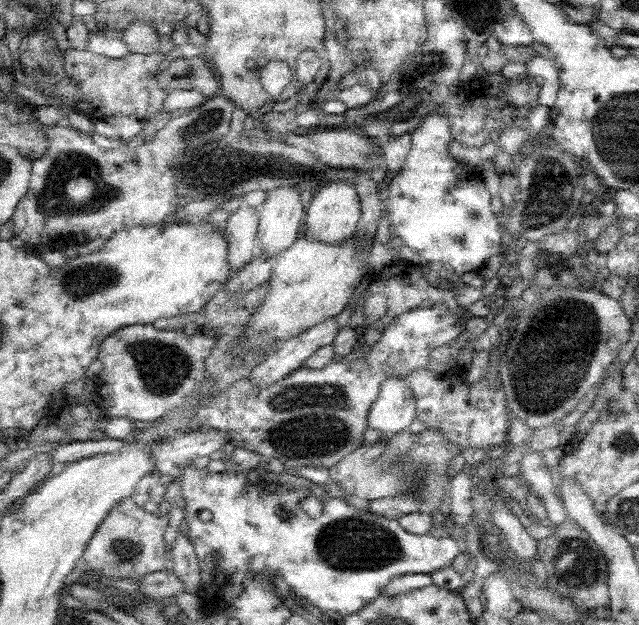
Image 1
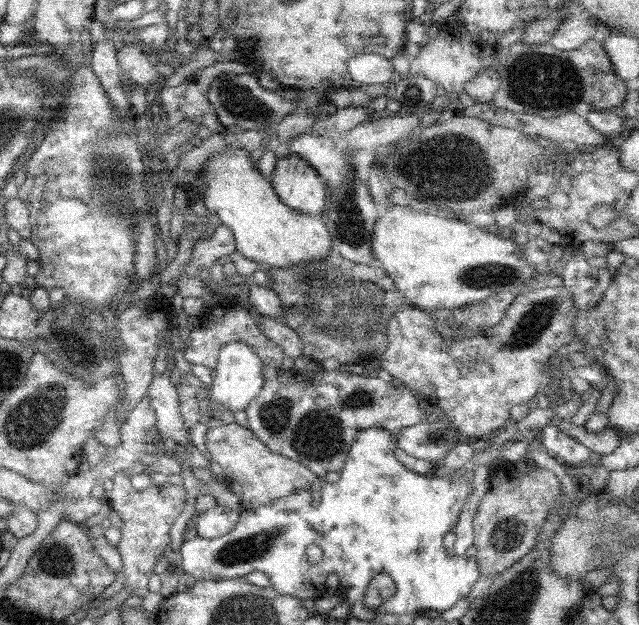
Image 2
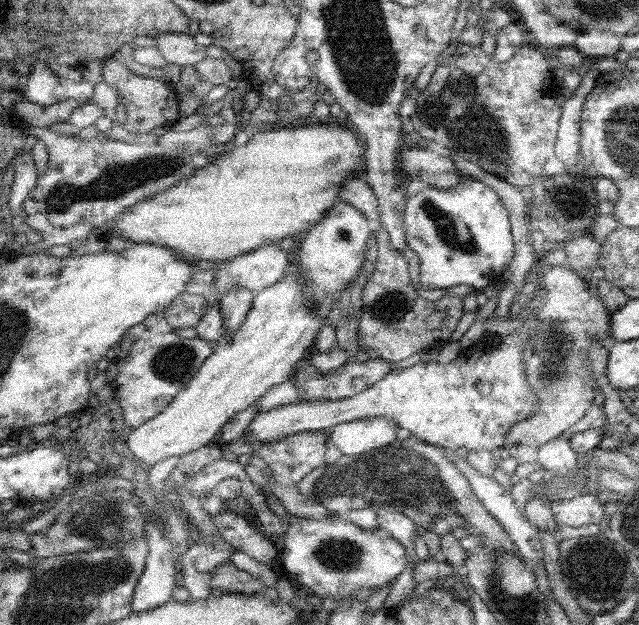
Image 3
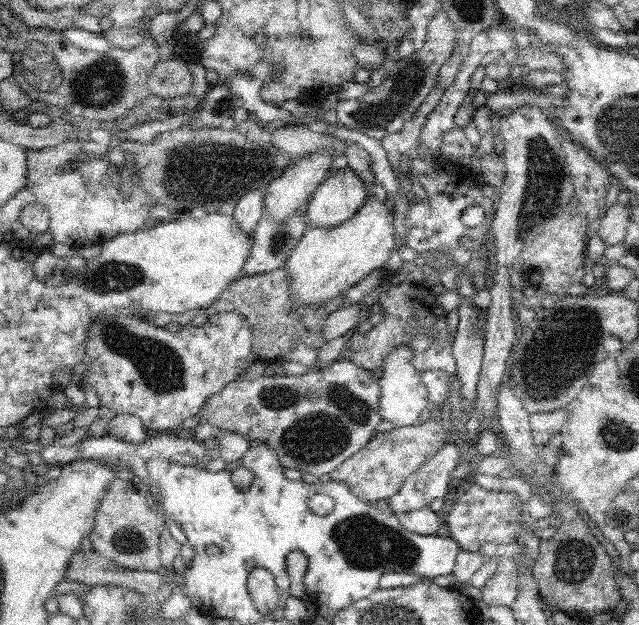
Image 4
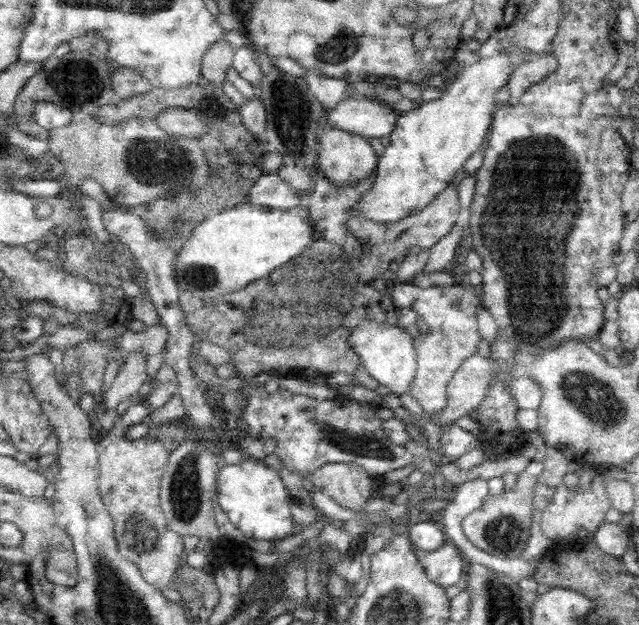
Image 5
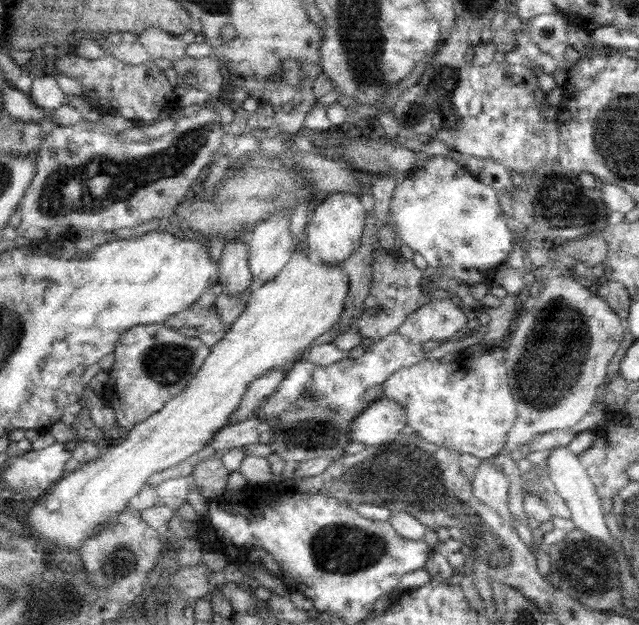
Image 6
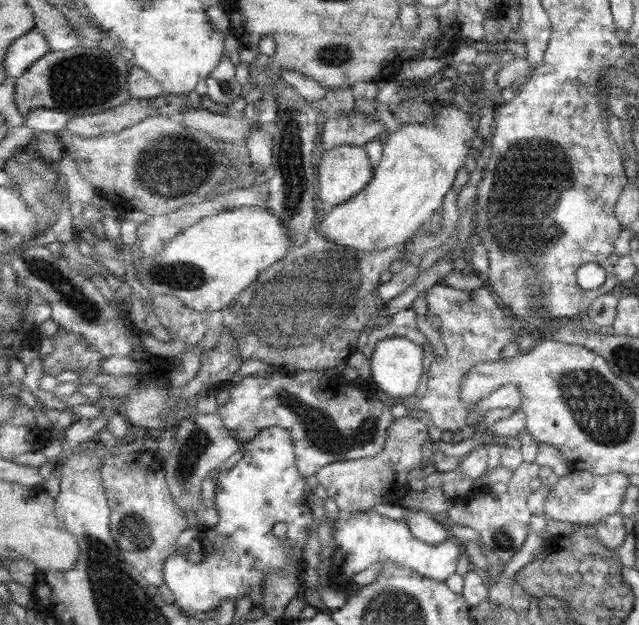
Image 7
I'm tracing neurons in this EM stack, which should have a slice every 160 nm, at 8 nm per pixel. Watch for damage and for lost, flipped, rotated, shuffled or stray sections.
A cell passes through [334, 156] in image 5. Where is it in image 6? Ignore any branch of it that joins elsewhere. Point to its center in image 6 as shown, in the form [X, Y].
[335, 230]

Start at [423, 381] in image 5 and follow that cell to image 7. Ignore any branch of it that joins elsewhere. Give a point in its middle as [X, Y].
[476, 327]

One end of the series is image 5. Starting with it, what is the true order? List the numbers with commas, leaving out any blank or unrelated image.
5, 7, 2, 4, 1, 6, 3

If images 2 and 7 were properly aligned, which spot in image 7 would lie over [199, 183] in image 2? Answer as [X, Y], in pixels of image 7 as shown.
[439, 183]

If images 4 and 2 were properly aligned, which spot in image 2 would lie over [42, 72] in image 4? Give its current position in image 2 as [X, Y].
[596, 72]

